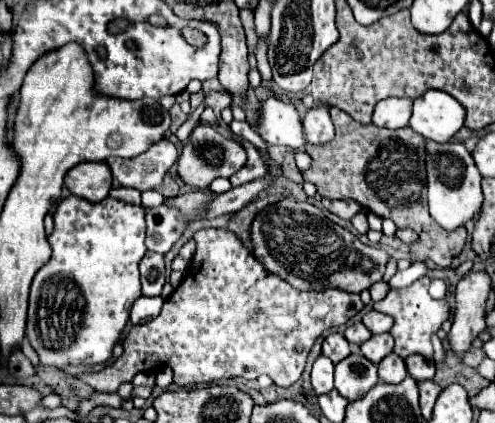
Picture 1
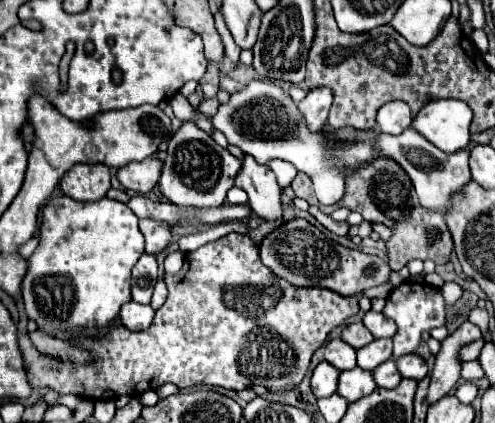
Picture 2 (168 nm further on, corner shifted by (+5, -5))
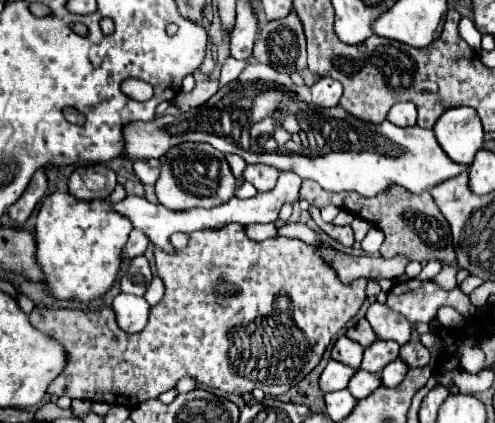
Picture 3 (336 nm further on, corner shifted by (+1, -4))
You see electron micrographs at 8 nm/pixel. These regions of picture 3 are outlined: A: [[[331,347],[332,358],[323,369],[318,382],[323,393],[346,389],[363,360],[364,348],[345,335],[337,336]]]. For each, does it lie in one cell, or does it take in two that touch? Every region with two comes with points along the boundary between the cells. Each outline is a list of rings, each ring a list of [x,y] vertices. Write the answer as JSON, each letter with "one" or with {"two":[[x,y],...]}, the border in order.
{"A":{"two":[[332,358],[344,364],[356,369]]}}

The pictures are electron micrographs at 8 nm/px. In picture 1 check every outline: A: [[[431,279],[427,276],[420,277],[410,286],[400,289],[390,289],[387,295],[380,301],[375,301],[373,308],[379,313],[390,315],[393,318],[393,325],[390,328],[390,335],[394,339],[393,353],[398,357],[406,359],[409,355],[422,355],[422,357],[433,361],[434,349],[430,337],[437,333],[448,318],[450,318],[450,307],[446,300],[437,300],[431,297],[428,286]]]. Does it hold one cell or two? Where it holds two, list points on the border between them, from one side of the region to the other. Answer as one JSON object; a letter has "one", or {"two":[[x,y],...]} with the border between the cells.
{"A":"one"}

